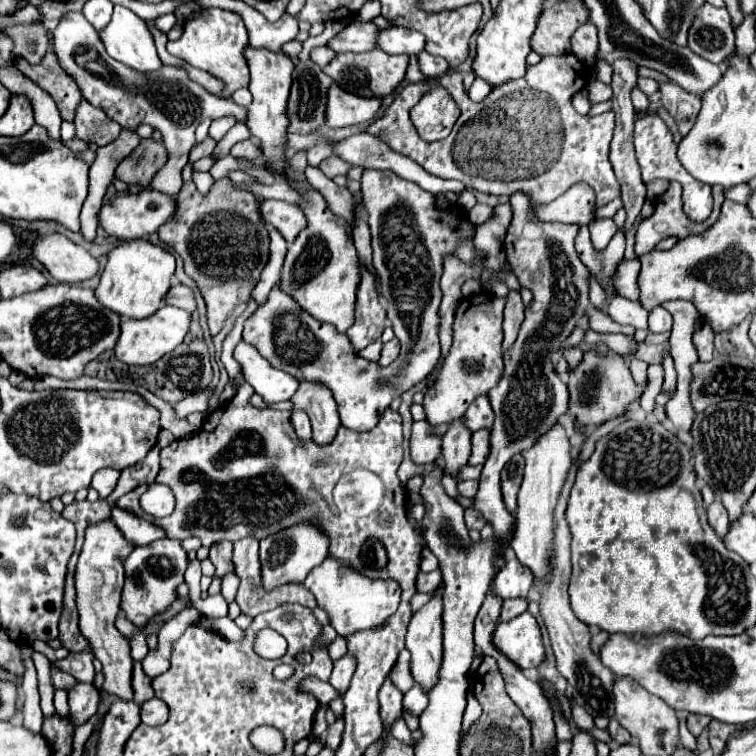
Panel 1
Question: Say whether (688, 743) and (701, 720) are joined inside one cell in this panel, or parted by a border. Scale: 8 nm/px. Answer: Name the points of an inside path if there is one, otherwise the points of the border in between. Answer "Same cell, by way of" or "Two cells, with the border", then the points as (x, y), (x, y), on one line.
Two cells, with the border (685, 714), (687, 729), (689, 729), (689, 731), (696, 738)

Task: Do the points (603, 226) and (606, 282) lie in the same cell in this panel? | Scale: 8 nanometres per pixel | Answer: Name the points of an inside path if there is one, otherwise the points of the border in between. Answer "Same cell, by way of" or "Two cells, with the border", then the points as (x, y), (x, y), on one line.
Two cells, with the border (588, 226), (591, 241), (593, 242), (593, 247), (595, 247), (595, 249), (598, 250), (606, 249), (606, 246), (611, 242), (611, 239), (620, 230)

